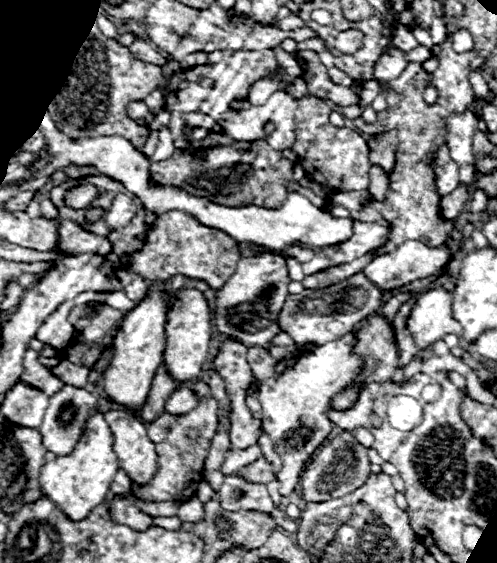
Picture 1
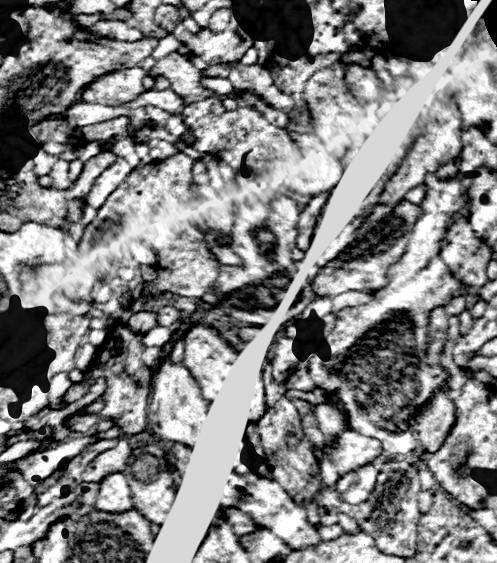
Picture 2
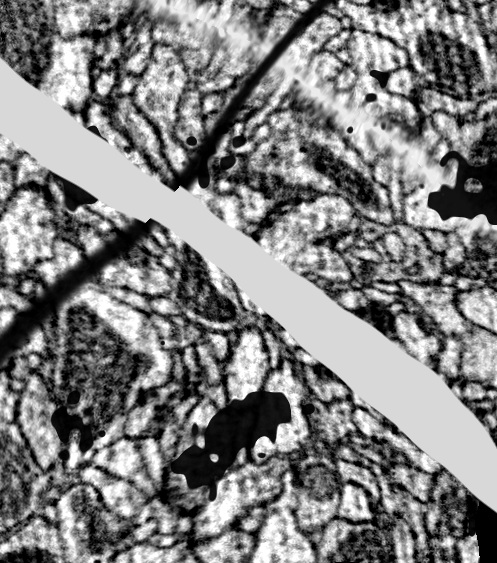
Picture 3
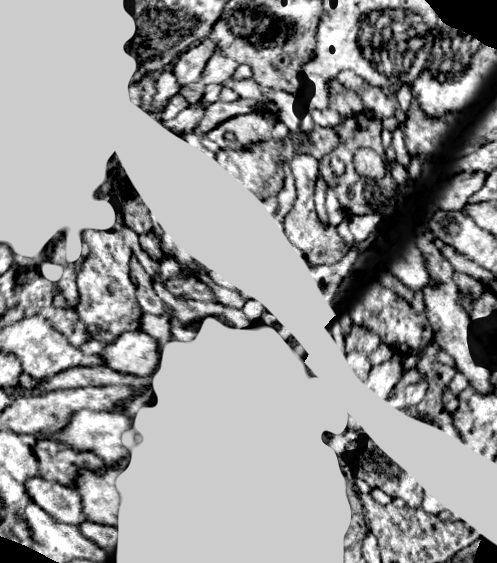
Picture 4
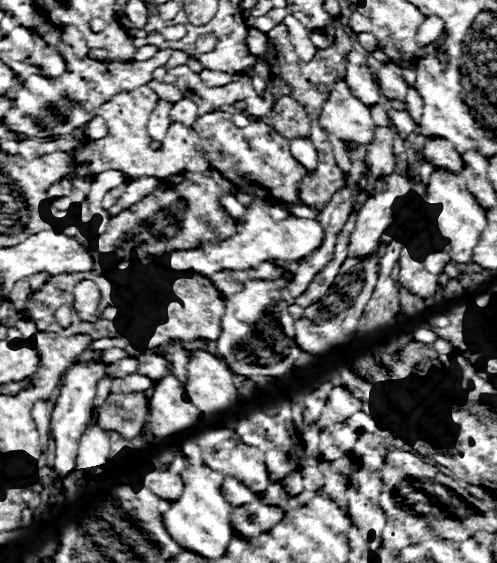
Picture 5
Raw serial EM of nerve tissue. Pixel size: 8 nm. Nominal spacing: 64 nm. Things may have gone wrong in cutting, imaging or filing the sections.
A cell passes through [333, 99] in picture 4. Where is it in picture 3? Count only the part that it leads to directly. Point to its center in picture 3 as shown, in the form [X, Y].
[437, 243]

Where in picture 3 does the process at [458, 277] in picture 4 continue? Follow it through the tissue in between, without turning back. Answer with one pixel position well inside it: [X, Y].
[253, 520]

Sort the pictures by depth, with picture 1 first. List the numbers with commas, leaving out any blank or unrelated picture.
1, 5, 3, 2, 4

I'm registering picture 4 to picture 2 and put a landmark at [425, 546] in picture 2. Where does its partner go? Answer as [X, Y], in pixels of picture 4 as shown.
[411, 519]

